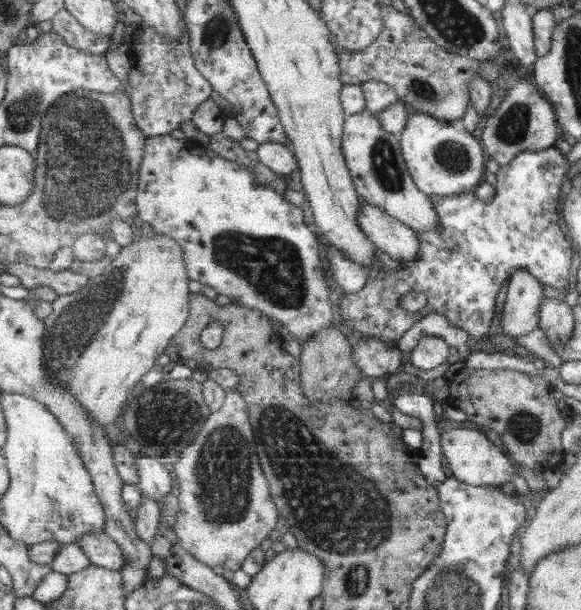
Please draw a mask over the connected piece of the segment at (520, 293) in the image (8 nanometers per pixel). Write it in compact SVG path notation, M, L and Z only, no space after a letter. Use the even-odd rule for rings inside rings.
M525 270L511 276L502 314L504 335L513 340L538 329L538 309L542 305L543 284Z

